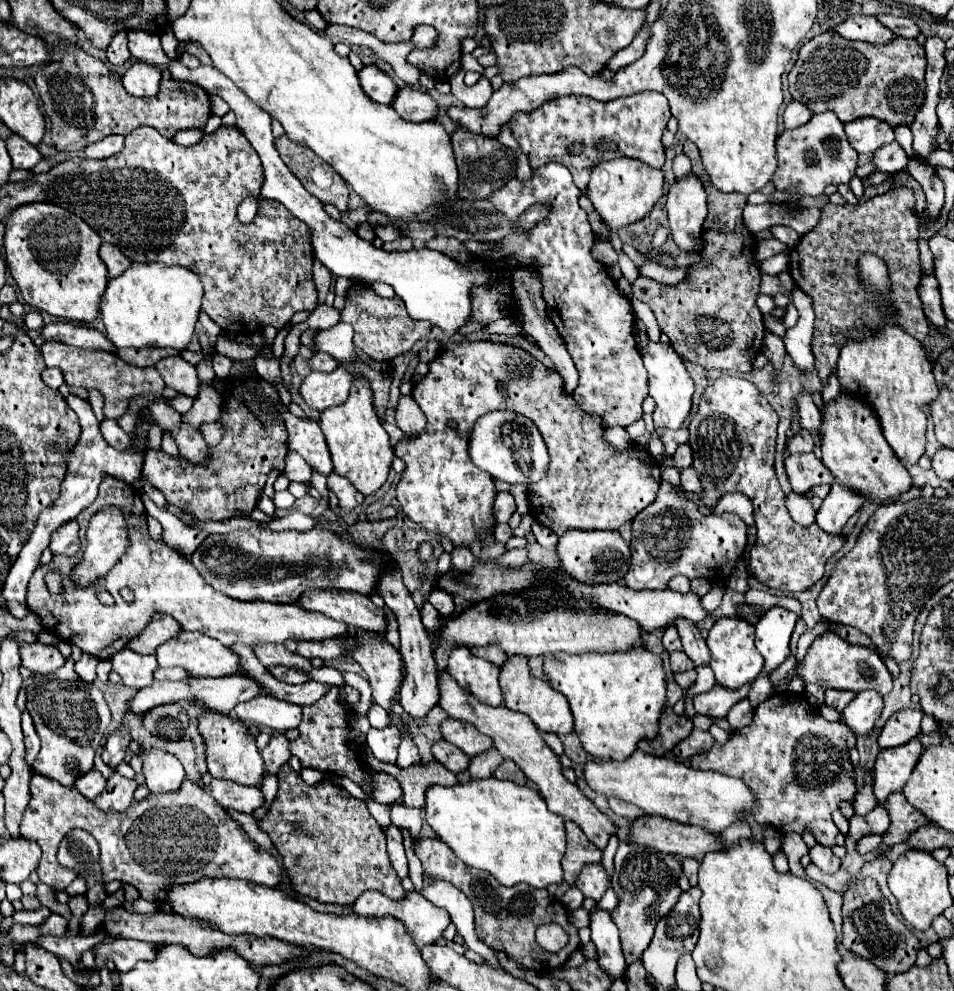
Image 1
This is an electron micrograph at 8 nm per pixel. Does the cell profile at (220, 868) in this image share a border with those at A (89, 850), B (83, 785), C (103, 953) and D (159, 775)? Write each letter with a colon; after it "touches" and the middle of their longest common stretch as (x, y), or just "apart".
A: touches (99, 852)
B: touches (82, 795)
C: apart
D: touches (168, 793)

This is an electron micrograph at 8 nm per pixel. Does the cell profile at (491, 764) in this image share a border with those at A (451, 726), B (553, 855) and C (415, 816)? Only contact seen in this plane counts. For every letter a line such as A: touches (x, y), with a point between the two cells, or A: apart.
A: touches (482, 753)
B: touches (482, 778)
C: apart

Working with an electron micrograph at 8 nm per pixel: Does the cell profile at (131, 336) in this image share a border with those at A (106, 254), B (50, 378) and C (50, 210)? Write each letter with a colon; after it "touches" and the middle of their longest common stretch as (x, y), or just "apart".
A: touches (122, 273)
B: apart
C: touches (101, 296)

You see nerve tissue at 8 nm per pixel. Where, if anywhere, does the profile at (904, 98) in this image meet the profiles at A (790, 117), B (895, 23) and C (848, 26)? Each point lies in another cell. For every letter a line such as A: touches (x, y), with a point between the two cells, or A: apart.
A: touches (804, 104)
B: touches (906, 37)
C: touches (863, 40)

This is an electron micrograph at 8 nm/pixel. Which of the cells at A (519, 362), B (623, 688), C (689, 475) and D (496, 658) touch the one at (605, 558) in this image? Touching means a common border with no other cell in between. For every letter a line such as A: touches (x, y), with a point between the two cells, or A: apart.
A: touches (588, 529)
B: apart
C: apart
D: apart

